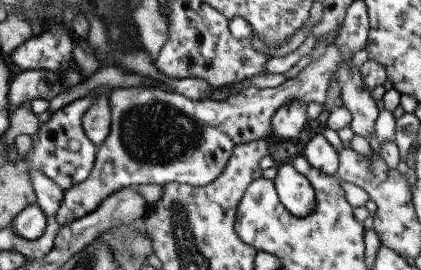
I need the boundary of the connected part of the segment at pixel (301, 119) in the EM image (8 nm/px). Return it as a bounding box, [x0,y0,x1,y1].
[272,101,308,142]

